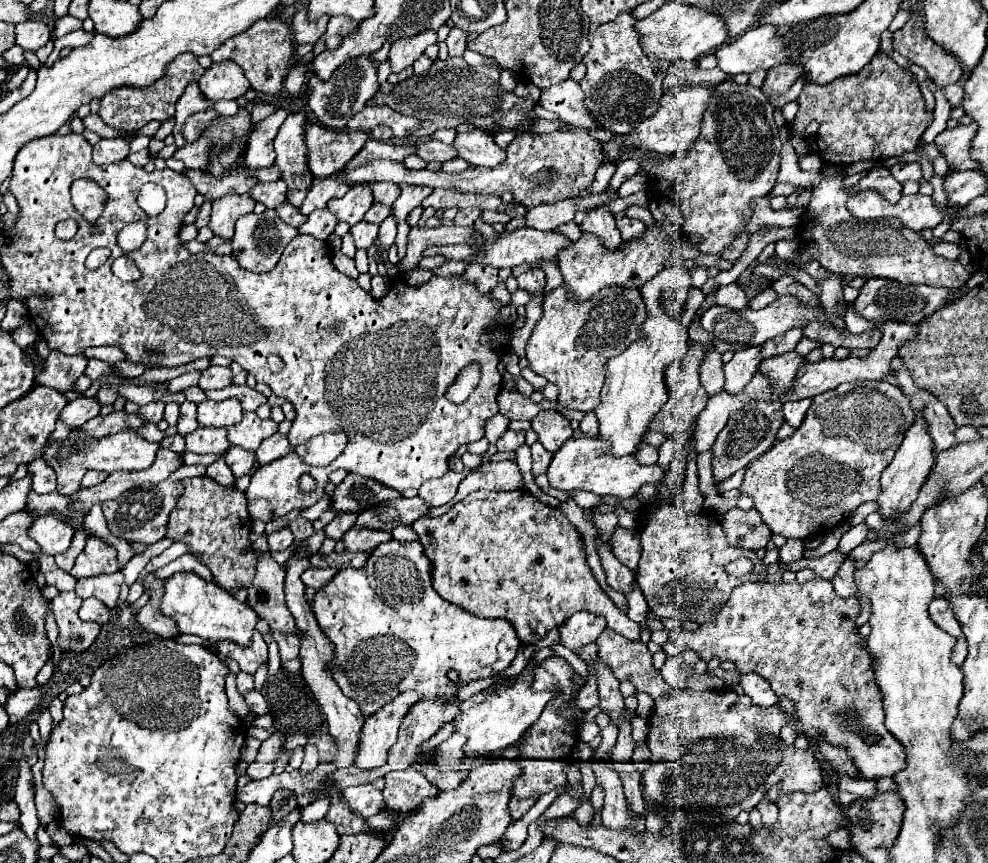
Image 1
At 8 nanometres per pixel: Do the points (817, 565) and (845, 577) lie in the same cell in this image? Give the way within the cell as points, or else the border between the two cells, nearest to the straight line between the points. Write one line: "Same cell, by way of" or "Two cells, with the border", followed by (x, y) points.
Two cells, with the border (831, 581), (837, 575), (837, 572), (839, 571), (841, 564), (843, 564), (843, 562), (846, 559)

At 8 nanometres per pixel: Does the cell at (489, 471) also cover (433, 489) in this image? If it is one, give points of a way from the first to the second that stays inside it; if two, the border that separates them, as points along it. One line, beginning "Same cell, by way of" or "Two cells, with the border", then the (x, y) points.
Two cells, with the border (430, 509), (443, 506), (453, 500), (456, 496), (459, 482), (467, 476), (470, 470)

